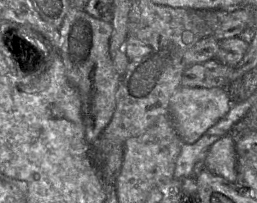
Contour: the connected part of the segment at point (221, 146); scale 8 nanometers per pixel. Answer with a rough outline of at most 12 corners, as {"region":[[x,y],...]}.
{"region":[[221,136],[205,158],[211,173],[236,183],[236,148]]}

